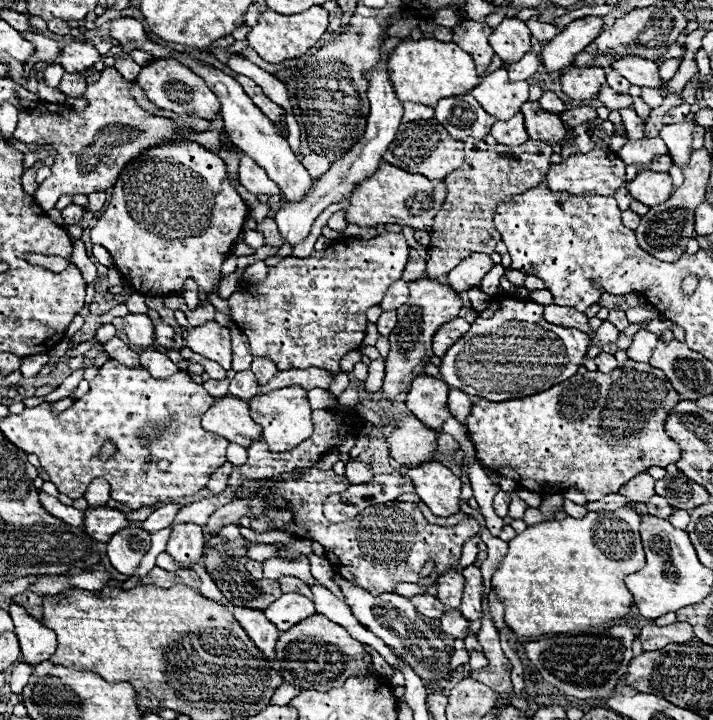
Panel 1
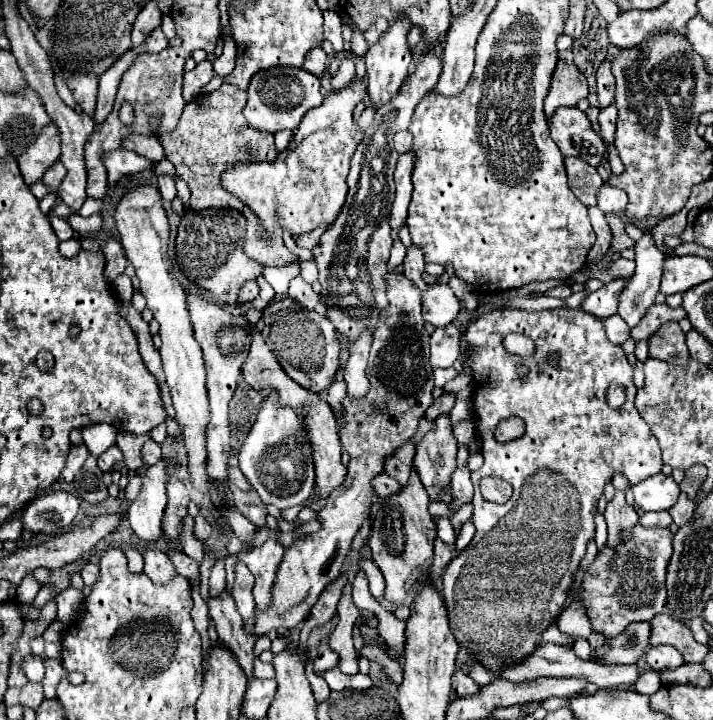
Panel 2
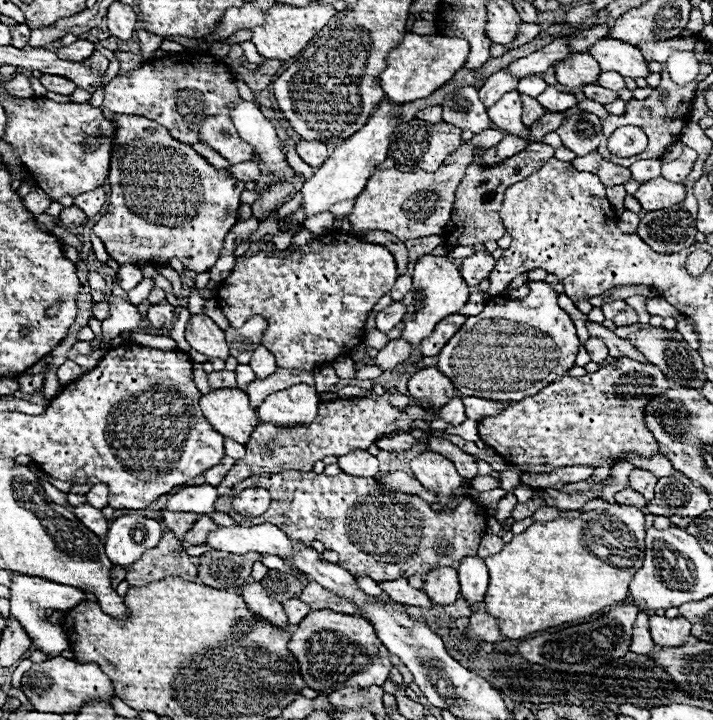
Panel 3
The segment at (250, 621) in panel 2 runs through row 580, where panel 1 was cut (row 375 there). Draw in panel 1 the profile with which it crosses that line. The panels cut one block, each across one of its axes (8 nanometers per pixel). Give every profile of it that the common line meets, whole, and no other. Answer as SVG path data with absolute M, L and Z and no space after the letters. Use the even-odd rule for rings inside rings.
M246 370L246 372L236 372L236 376L230 382L230 396L242 398L242 400L250 400L252 396L256 396L256 388L258 388L258 380L256 376Z

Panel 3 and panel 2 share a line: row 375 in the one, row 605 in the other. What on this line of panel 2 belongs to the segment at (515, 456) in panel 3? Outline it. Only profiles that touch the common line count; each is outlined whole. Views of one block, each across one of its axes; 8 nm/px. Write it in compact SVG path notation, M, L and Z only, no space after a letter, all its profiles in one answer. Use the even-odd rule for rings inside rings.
M636 524L626 532L626 542L618 550L604 548L586 572L576 572L570 598L580 590L594 632L614 638L624 632L630 622L648 622L654 614L664 610L664 566L668 564L668 554L672 554L672 532L668 528L644 528ZM612 558L614 566L608 572Z

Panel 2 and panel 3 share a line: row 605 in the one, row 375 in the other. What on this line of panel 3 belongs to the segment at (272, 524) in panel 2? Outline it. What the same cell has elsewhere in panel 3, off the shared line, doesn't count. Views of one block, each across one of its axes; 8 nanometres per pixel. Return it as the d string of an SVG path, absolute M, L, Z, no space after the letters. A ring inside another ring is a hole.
M258 346L250 358L250 366L252 370L256 372L258 378L268 378L272 372L276 372L276 362L274 362L274 356L264 348L264 346Z

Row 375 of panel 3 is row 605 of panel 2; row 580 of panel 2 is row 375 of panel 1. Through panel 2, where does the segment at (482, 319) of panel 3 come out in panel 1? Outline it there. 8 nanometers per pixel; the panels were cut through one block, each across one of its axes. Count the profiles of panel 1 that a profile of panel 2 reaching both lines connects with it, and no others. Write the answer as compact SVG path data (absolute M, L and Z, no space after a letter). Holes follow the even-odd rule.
M492 300L472 322L472 328L442 356L442 380L470 396L504 402L544 392L574 376L590 346L590 338L576 328L548 324L542 310L544 306L532 300Z

